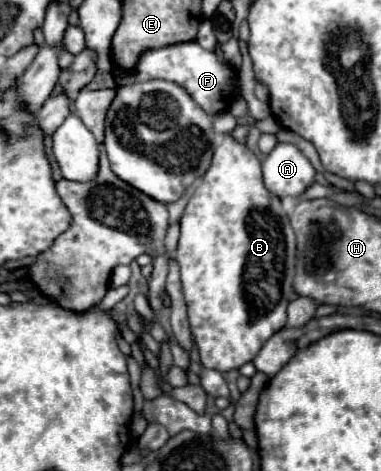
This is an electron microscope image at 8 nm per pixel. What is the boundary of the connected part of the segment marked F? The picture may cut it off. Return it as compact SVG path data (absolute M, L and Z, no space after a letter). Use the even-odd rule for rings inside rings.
M195 40L191 42L181 42L181 44L171 44L165 48L155 48L155 50L147 50L139 56L137 64L133 66L133 70L119 70L115 66L113 74L117 76L117 82L121 86L127 84L135 84L135 82L147 82L147 80L169 80L179 84L181 88L185 88L185 92L209 114L215 116L219 112L225 112L233 98L233 82L237 78L235 70L229 64L223 64L215 52L211 50L203 50Z

